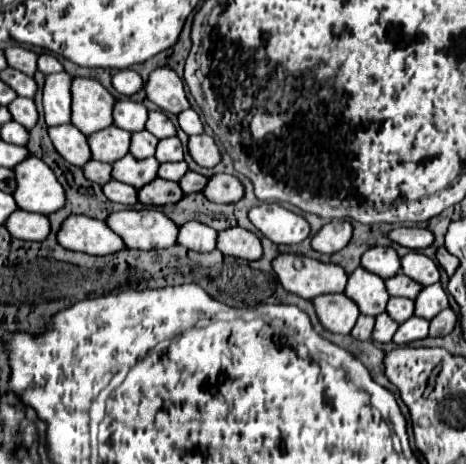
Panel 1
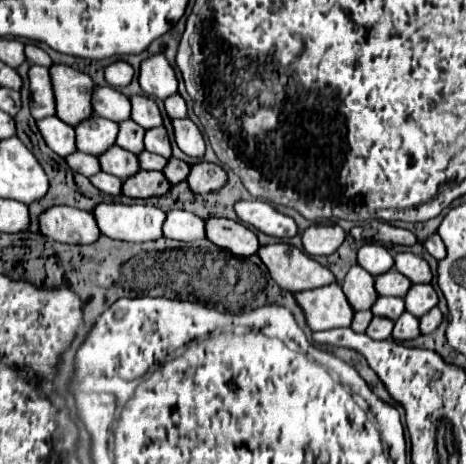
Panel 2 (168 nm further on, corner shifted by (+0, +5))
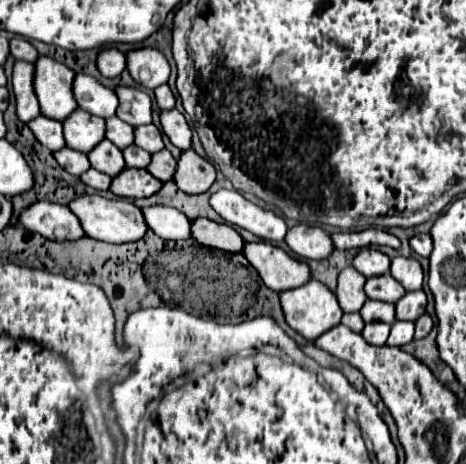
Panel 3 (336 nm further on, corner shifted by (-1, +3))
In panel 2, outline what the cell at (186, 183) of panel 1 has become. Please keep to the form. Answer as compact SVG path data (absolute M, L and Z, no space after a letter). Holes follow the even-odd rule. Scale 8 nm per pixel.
M171 157L169 163L167 163L167 167L163 169L163 173L165 173L165 177L175 185L175 183L185 181L185 177L189 177L189 169L191 169L191 167L189 167L185 161L179 161L179 159Z

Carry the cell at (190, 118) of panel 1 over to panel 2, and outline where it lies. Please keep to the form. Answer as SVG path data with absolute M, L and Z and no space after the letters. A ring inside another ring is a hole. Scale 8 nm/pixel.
M179 93L173 95L173 97L169 97L169 99L165 99L165 111L167 111L167 115L169 115L171 119L189 117L189 115L187 115L187 103L185 103L185 99L183 99Z

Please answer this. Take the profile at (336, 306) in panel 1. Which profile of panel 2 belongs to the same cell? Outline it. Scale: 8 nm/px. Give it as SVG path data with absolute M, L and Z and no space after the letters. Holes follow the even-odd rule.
M337 283L295 293L295 299L305 311L311 331L327 331L333 327L337 329L351 325L355 311Z

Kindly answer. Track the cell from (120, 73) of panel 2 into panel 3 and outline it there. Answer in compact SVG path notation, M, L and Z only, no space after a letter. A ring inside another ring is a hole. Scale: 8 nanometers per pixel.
M110 47L98 53L96 67L104 77L118 77L126 69L126 57L118 49Z

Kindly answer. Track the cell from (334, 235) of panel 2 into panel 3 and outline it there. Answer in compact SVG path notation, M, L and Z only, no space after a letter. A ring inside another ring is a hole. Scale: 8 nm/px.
M304 223L290 227L284 241L302 259L326 259L334 251L332 239L326 231Z

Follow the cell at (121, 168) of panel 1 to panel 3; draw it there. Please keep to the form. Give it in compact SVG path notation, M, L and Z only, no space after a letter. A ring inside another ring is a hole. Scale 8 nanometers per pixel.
M104 139L102 143L98 143L90 153L88 153L90 165L110 177L116 177L124 167L124 159L122 159L122 151L118 147L114 147L108 139Z

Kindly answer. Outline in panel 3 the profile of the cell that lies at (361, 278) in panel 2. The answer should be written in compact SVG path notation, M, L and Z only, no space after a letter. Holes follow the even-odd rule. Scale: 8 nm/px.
M346 267L338 275L338 287L334 293L336 293L338 303L344 313L354 313L354 311L362 309L362 305L366 301L364 283L366 283L366 277L360 275L354 267Z

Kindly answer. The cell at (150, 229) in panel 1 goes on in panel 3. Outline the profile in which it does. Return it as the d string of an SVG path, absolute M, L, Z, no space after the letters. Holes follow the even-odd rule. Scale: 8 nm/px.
M78 195L78 199L72 199L68 203L68 209L80 219L84 233L98 241L130 243L130 241L142 239L142 235L148 231L142 211L126 199L106 199L100 195Z

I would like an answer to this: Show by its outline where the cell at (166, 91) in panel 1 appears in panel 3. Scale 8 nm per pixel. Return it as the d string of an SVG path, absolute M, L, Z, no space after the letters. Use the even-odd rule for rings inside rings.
M140 47L128 51L126 69L130 71L132 79L146 89L156 89L170 77L170 65L166 57L154 47Z

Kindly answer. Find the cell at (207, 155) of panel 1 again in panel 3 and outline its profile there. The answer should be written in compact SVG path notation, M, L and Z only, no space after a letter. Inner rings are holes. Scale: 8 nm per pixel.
M178 109L160 111L160 125L162 125L162 131L168 135L168 139L172 141L172 145L176 145L182 151L190 149L192 131Z

